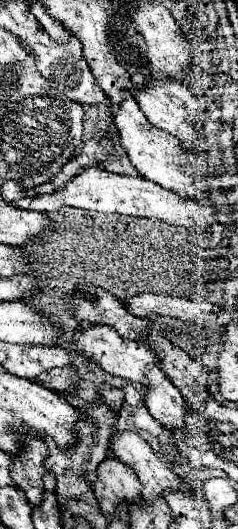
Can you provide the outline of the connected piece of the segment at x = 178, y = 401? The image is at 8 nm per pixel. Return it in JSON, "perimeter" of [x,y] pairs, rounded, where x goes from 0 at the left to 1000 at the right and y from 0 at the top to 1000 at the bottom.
{"perimeter":[[[668,694],[618,698],[626,724],[609,728],[609,769],[643,792],[660,792],[702,811],[752,811],[761,788],[794,777],[786,758],[761,750],[752,735],[676,705]]]}

